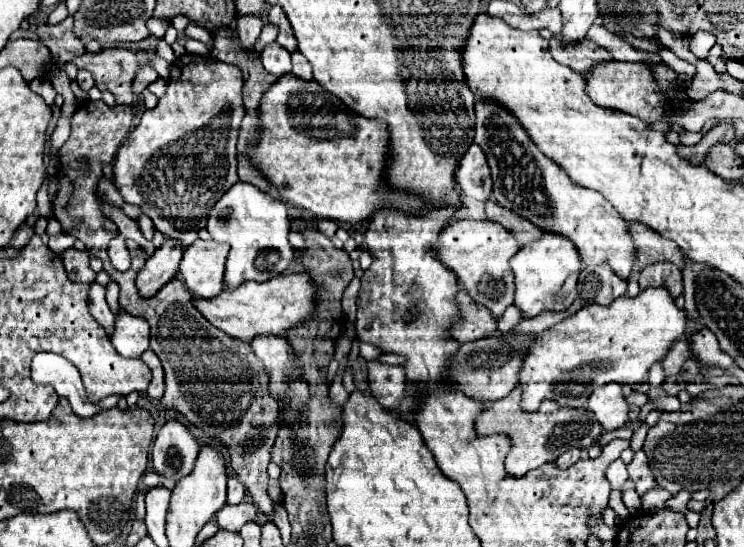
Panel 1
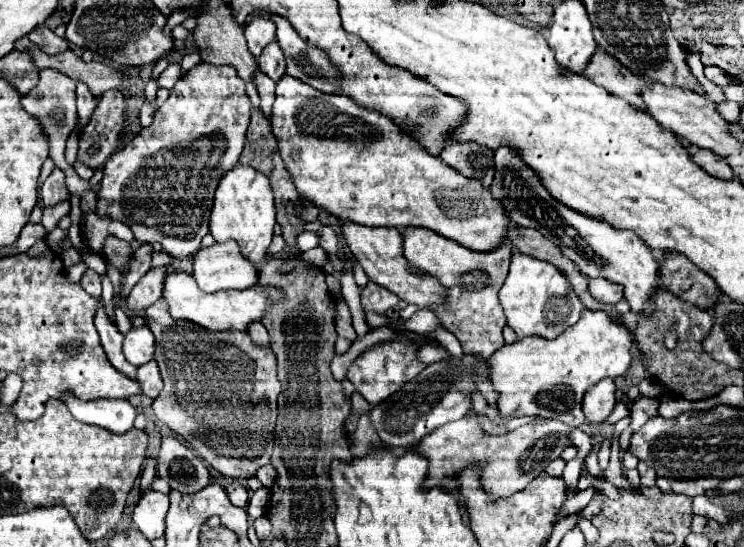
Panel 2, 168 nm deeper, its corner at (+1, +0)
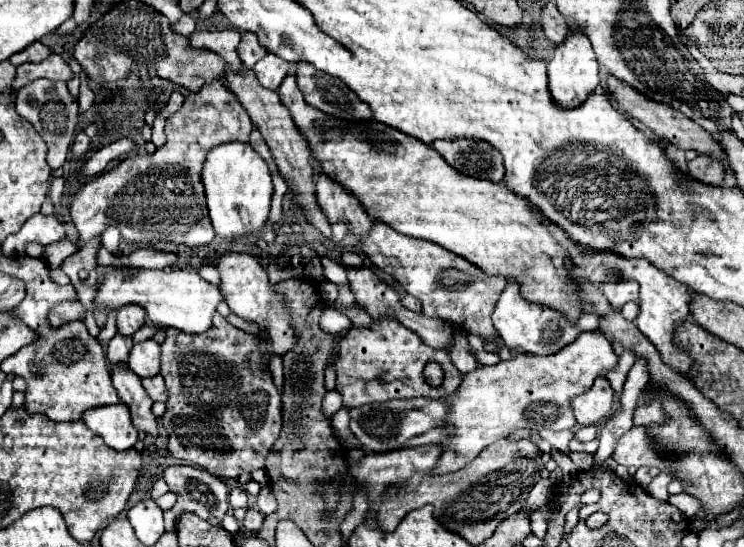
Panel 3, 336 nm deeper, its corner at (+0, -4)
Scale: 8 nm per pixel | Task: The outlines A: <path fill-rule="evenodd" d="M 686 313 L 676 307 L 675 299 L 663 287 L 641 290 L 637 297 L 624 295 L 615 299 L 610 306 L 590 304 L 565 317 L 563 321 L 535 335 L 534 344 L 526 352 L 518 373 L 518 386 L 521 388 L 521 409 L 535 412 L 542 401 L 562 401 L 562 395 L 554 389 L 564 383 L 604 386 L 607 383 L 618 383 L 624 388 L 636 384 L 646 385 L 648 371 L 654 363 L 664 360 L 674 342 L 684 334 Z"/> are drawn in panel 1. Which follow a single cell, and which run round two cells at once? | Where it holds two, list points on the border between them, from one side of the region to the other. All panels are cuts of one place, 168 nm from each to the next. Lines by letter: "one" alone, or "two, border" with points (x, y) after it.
A: one

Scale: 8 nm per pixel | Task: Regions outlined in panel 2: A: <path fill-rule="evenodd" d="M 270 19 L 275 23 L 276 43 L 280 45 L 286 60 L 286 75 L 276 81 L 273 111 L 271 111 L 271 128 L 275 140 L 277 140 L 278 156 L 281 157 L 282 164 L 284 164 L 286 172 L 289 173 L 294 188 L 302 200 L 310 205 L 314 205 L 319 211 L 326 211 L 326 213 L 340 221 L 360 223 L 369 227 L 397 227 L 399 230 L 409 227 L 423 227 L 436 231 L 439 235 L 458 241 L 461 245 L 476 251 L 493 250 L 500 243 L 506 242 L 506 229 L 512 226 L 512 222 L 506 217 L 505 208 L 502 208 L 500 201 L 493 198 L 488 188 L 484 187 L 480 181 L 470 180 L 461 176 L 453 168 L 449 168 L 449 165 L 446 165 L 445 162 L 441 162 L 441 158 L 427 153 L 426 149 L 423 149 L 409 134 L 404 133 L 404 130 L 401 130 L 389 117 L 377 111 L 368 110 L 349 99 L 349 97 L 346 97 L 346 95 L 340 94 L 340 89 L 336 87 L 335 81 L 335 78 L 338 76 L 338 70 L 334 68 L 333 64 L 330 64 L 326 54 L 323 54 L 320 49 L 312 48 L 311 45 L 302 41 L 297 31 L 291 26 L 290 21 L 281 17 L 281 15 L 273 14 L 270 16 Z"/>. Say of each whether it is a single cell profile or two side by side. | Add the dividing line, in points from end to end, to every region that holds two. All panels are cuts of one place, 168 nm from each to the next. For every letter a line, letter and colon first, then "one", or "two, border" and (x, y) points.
A: two, border (286, 75), (294, 76), (323, 92), (337, 92), (339, 94)

